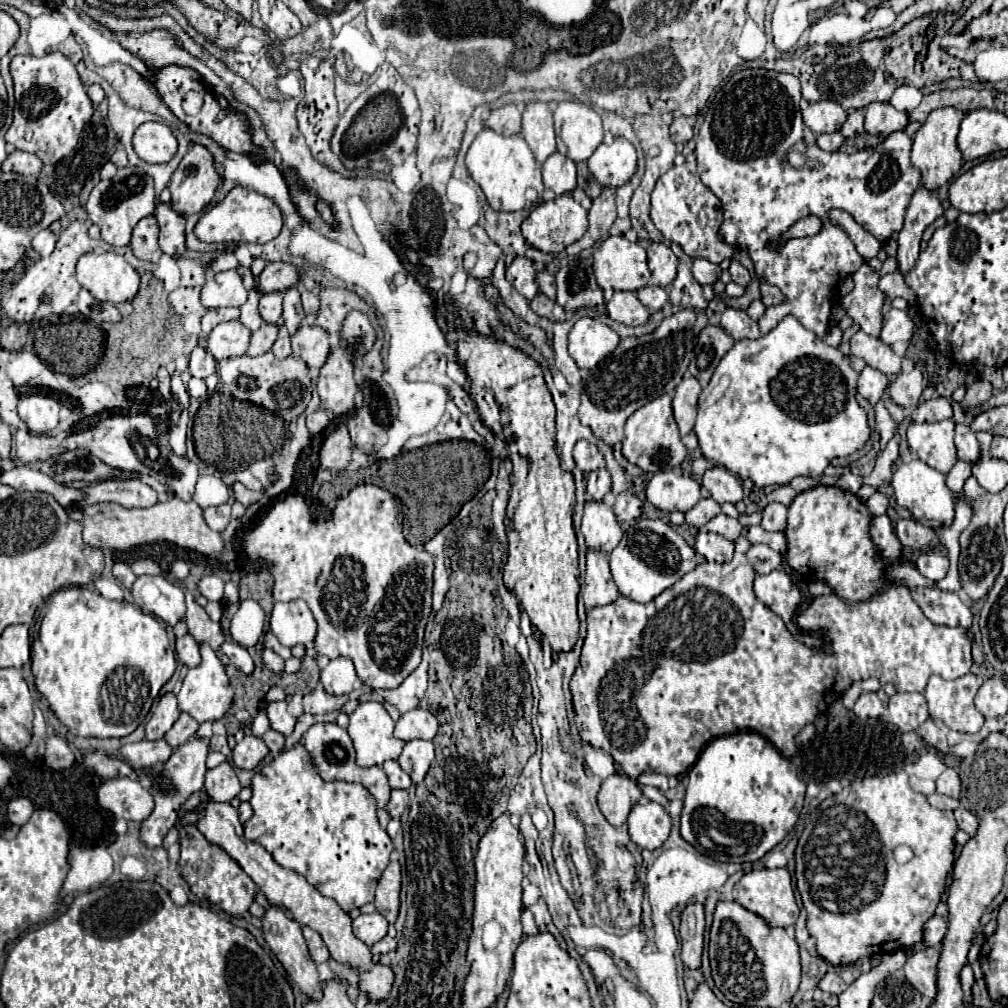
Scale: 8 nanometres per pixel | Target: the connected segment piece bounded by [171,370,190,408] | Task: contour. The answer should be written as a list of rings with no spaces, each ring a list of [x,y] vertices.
[[[176,370],[171,378],[171,389],[175,391],[183,407],[188,408],[190,405],[190,396],[181,379],[181,372],[179,370]]]

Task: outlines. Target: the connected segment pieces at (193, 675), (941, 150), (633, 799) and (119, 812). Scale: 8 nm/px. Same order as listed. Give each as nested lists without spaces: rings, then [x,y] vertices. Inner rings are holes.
[[[202,643],[200,645],[200,653],[202,653],[202,663],[186,673],[186,679],[184,679],[182,689],[178,693],[178,707],[180,707],[180,711],[192,715],[198,723],[218,721],[230,709],[232,697],[234,697],[234,689],[230,687],[230,679],[226,677],[224,665],[218,659],[218,655],[212,651],[212,647]]]
[[[954,107],[936,109],[928,115],[926,123],[918,129],[918,133],[912,137],[912,165],[920,169],[922,183],[928,187],[928,191],[938,191],[944,183],[948,183],[962,167],[964,159],[962,153],[956,147],[956,137],[960,131],[960,113]]]
[[[610,775],[604,779],[598,793],[598,807],[610,825],[622,827],[632,807],[642,799],[642,791],[636,781],[626,775]]]
[[[128,777],[106,779],[96,795],[100,807],[126,821],[144,821],[154,809],[152,793],[140,781]]]

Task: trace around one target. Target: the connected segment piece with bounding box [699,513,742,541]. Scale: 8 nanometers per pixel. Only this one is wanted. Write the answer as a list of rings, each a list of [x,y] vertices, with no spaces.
[[[716,515],[708,523],[699,529],[700,532],[715,532],[730,541],[736,541],[740,537],[740,531],[742,531],[742,525],[738,523],[738,519],[732,519],[732,517],[726,517],[726,515]]]

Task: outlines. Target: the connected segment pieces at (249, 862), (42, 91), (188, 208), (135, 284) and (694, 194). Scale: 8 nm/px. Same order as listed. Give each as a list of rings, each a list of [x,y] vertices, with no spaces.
[[[208,803],[204,817],[196,823],[196,827],[206,835],[208,841],[220,845],[236,863],[240,863],[240,867],[254,879],[258,889],[266,895],[266,899],[272,905],[284,909],[300,925],[308,925],[314,931],[318,931],[324,943],[328,945],[328,951],[334,961],[354,967],[358,971],[358,977],[360,977],[358,989],[368,997],[368,1001],[378,1003],[378,1001],[388,999],[392,983],[394,983],[392,967],[372,961],[370,947],[354,937],[350,915],[342,911],[334,899],[320,895],[302,875],[280,867],[262,845],[244,839],[244,829],[242,829],[242,823],[238,821],[238,811],[230,803]]]
[[[54,51],[44,57],[18,55],[10,63],[10,73],[16,89],[14,123],[6,133],[6,141],[16,149],[34,153],[44,165],[59,163],[72,154],[84,125],[90,121],[94,107],[78,77],[74,63]]]
[[[192,145],[170,179],[170,205],[176,213],[192,215],[202,211],[214,197],[220,175],[214,169],[212,155],[202,145]]]
[[[86,253],[78,259],[76,265],[76,277],[82,289],[90,291],[92,297],[98,301],[108,303],[120,303],[120,301],[132,301],[140,287],[140,273],[120,255],[116,253]]]
[[[696,159],[686,161],[684,165],[672,167],[668,173],[664,173],[654,191],[652,191],[652,209],[650,217],[656,225],[656,229],[664,235],[666,241],[678,243],[682,251],[696,259],[704,257],[712,263],[720,263],[724,259],[730,259],[734,253],[732,245],[726,245],[718,237],[718,229],[722,225],[722,203],[716,199],[716,195],[700,181],[696,173]]]

